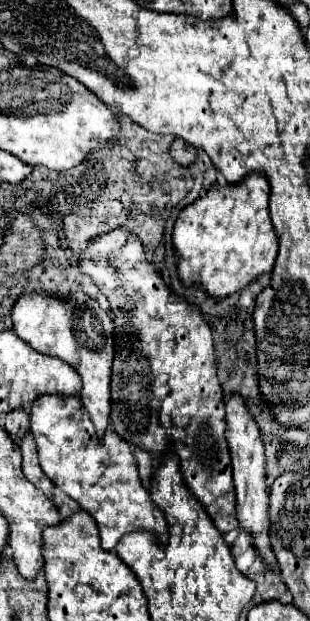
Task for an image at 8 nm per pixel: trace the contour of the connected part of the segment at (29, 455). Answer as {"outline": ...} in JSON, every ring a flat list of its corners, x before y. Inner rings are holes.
{"outline":[[28,432,22,442,20,442,20,450,22,450,22,470,24,470,24,476,34,484,38,486,44,494,52,496,52,480,44,474,44,470,40,468,38,464,38,454,36,454,36,442,32,438,32,432]]}

